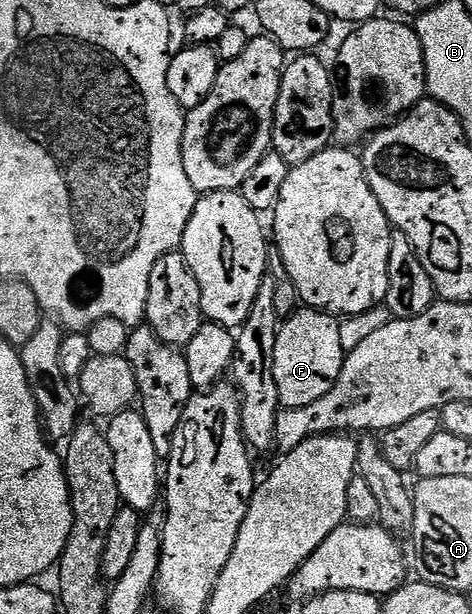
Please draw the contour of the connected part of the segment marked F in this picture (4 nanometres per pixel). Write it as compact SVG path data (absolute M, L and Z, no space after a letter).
M299 308L279 325L272 376L276 376L278 400L285 409L316 404L320 396L332 392L332 384L336 384L347 355L340 344L338 323L339 319L325 310Z

